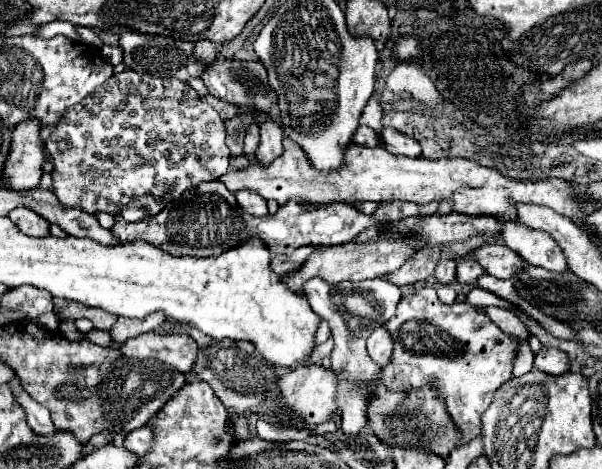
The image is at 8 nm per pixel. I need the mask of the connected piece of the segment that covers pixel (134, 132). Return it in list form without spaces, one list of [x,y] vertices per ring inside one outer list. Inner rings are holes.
[[[124,70],[66,110],[46,140],[46,150],[54,158],[52,192],[64,208],[80,208],[94,216],[106,212],[122,216],[126,222],[150,218],[190,186],[218,180],[228,172],[230,152],[224,134],[222,118],[186,82]]]

